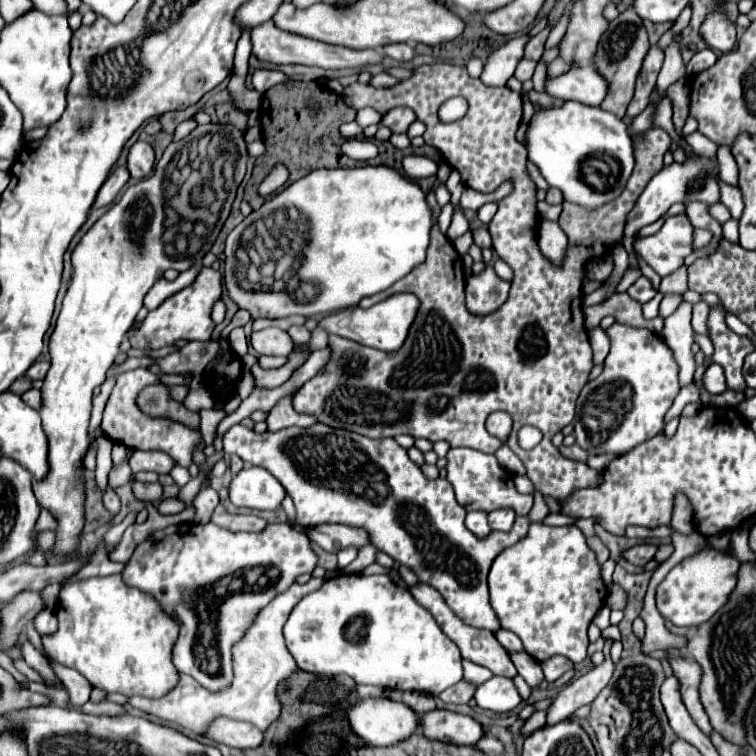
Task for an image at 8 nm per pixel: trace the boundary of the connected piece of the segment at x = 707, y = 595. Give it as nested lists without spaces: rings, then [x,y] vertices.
[[[703,550],[685,558],[681,564],[671,568],[665,580],[657,586],[657,608],[661,616],[665,620],[671,620],[675,626],[697,626],[707,622],[729,600],[729,594],[733,592],[737,582],[737,570],[739,570],[739,562],[733,556],[727,556],[725,552],[719,550]]]

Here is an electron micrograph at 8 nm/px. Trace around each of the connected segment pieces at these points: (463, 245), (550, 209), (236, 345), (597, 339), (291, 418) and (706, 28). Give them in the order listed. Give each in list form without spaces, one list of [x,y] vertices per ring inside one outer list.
[[[471,230],[465,232],[461,238],[457,238],[457,240],[453,242],[453,246],[455,246],[455,250],[457,250],[459,254],[467,254],[467,250],[471,248],[471,244],[473,244],[473,234],[471,234]]]
[[[543,200],[537,202],[537,209],[545,219],[557,222],[562,212],[562,205],[549,205]]]
[[[237,327],[229,334],[229,345],[231,350],[239,357],[248,353],[248,341],[242,327]]]
[[[593,328],[589,332],[589,342],[593,346],[593,364],[599,366],[609,354],[609,340],[607,334],[603,334],[603,328]]]
[[[283,398],[283,402],[275,404],[275,410],[269,412],[267,416],[267,426],[271,432],[287,428],[287,426],[301,426],[301,428],[309,428],[317,422],[315,416],[311,414],[299,414],[295,412],[291,398]]]
[[[711,12],[701,26],[701,36],[705,38],[707,46],[719,54],[729,52],[735,46],[735,24],[727,20],[723,12]]]

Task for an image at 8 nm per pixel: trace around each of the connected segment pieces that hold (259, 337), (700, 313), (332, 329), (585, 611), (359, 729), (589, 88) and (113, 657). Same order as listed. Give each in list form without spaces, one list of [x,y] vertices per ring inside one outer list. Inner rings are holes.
[[[267,328],[261,332],[251,334],[251,346],[259,354],[267,356],[289,356],[293,350],[293,340],[285,330],[279,328]]]
[[[700,301],[693,305],[691,325],[695,332],[709,336],[707,330],[707,318],[709,315],[709,306],[706,302]]]
[[[393,294],[387,300],[377,302],[367,310],[355,306],[355,308],[345,308],[345,310],[333,312],[333,314],[325,316],[323,320],[319,320],[317,326],[327,330],[329,334],[337,334],[337,336],[355,340],[363,346],[371,346],[371,348],[377,348],[383,352],[395,352],[403,346],[409,326],[415,320],[417,308],[419,308],[419,300],[415,294]]]
[[[533,522],[527,536],[521,538],[515,546],[501,550],[491,564],[489,576],[489,596],[491,606],[501,620],[501,628],[515,632],[527,654],[531,654],[537,662],[549,660],[551,656],[565,656],[573,664],[579,664],[587,656],[587,628],[603,606],[607,596],[607,586],[601,578],[601,564],[595,558],[595,552],[587,546],[583,532],[577,526],[545,526],[541,522]]]
[[[363,698],[355,702],[355,706],[347,710],[347,720],[351,724],[351,730],[367,746],[391,746],[419,730],[419,714],[413,712],[409,706],[393,702],[389,698]]]
[[[575,66],[561,76],[545,78],[545,94],[599,106],[607,96],[607,82],[597,74],[597,70],[593,70],[593,66]]]
[[[121,574],[95,576],[85,580],[71,580],[59,594],[59,630],[51,636],[43,636],[43,648],[47,654],[63,666],[81,672],[93,688],[105,692],[119,692],[125,696],[161,698],[177,684],[177,668],[171,662],[171,648],[177,640],[179,626],[161,610],[161,606],[141,590],[133,590],[121,580]]]

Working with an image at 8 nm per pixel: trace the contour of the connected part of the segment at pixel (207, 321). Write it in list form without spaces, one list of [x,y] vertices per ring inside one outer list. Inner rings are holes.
[[[201,266],[191,286],[167,298],[157,310],[149,312],[141,324],[133,326],[133,332],[129,336],[131,346],[133,348],[161,348],[165,344],[173,344],[175,340],[211,340],[213,330],[215,330],[215,322],[211,320],[211,308],[219,300],[221,290],[223,290],[221,274],[207,266]]]

